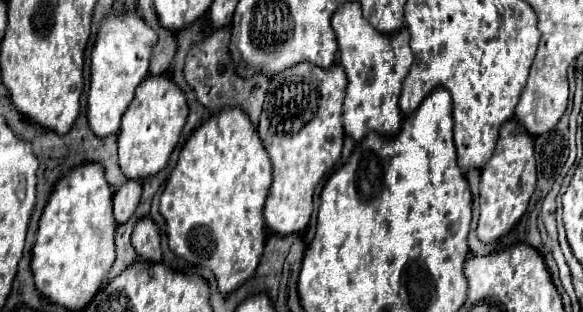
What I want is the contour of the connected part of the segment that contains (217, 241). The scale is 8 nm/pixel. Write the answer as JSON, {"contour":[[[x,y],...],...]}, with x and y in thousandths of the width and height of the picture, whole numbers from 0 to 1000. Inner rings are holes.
{"contour":[[[383,346],[352,385],[324,436],[307,487],[307,519],[297,538],[283,609],[276,622],[273,673],[286,712],[286,756],[293,801],[324,846],[365,865],[376,929],[383,942],[413,917],[441,859],[458,763],[451,705],[451,654],[465,596],[465,513],[448,462],[437,404],[413,346]]]}

